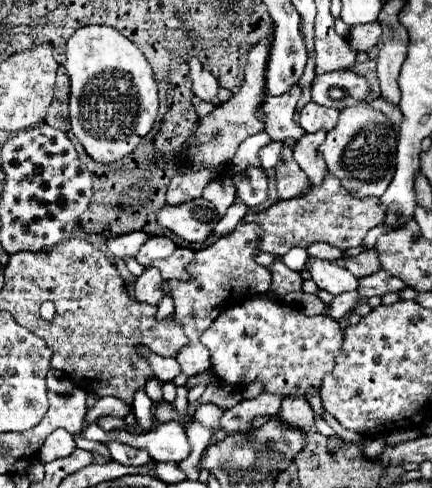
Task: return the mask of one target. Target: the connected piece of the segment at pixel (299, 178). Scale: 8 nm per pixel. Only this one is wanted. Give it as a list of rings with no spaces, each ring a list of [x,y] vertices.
[[[284,142],[282,160],[278,160],[278,164],[276,164],[276,188],[278,188],[278,196],[282,200],[296,198],[298,194],[302,194],[304,190],[310,188],[310,180],[306,178],[306,174],[298,166],[298,162],[294,162],[292,146],[288,142]]]

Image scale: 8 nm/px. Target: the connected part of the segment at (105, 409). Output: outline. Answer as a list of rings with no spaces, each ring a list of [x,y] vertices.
[[[100,398],[86,414],[86,424],[92,424],[94,420],[98,420],[104,414],[112,414],[112,416],[120,416],[124,418],[128,412],[132,412],[132,408],[128,408],[122,400],[118,398]]]

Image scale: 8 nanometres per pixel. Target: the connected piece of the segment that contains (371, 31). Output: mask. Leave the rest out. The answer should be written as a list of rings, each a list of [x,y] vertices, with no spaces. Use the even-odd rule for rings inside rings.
[[[378,22],[354,26],[354,28],[350,30],[350,36],[348,36],[350,46],[352,46],[354,50],[370,50],[372,46],[376,46],[380,32],[382,32],[382,28],[378,26]]]

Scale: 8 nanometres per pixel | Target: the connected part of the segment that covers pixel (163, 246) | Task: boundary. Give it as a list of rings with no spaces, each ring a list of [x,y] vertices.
[[[152,236],[152,238],[140,248],[136,260],[138,260],[144,268],[148,268],[152,260],[156,260],[156,258],[168,258],[174,250],[176,250],[176,242],[174,242],[174,240],[170,240],[170,238],[166,238],[166,236]]]

